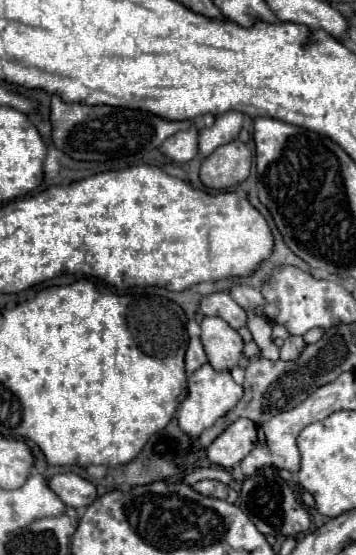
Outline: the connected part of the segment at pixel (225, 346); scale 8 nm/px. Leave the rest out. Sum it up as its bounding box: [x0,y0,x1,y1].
[201,317,243,371]

